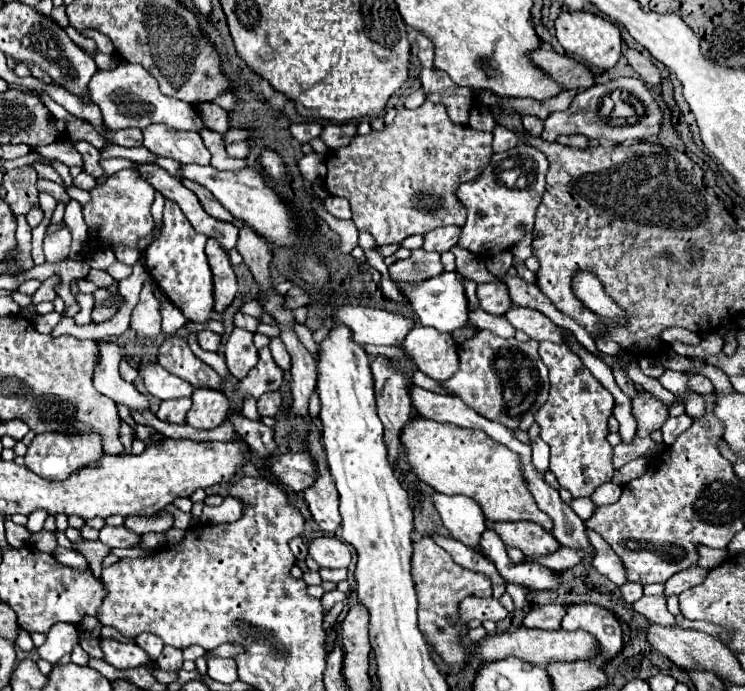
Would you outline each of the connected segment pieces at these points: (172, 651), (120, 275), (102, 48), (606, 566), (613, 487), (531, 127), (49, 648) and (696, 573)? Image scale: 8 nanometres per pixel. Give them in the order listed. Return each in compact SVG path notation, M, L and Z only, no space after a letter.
M164 645L164 651L162 651L160 657L156 659L156 665L158 665L162 671L180 669L180 667L182 667L182 651L176 649L176 647Z
M117 261L112 264L106 272L110 274L115 280L122 280L129 277L132 273L132 266L120 263Z
M86 29L82 32L85 37L93 39L98 47L98 51L105 54L113 54L115 51L112 41L103 33L95 29Z
M588 529L588 537L590 537L592 547L596 547L596 557L592 559L592 565L602 575L606 575L610 581L614 581L616 585L624 585L626 583L626 575L622 573L624 565L622 565L620 557L614 553L614 549L598 533L594 533L590 529Z
M608 481L604 485L598 485L596 491L590 495L594 505L606 505L606 503L614 503L620 497L620 485Z
M524 117L524 129L526 131L530 131L532 135L540 135L542 133L542 129L544 129L544 121L542 119L538 119L538 117Z
M56 623L52 625L46 643L38 649L40 659L50 661L52 665L58 663L66 653L72 651L72 647L78 643L78 633L72 623Z
M694 567L694 569L686 569L684 573L676 573L676 577L670 577L664 583L664 595L666 597L678 595L678 593L702 583L706 579L706 575L708 575L708 571L702 567Z

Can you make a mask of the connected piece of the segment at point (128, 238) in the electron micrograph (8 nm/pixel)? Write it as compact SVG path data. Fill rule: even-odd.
M124 169L110 175L102 185L92 189L92 201L82 207L84 221L94 233L98 247L130 247L136 249L140 239L146 239L154 231L154 219L150 205L154 201L154 187L146 183L134 169Z

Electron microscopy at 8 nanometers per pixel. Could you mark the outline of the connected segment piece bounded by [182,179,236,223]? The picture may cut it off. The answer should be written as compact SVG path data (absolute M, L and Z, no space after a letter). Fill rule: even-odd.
M182 179L182 185L196 193L196 197L198 197L200 203L202 203L202 207L208 211L208 215L212 215L214 219L220 219L220 221L236 223L236 219L232 217L232 213L228 213L228 209L224 209L224 207L216 201L216 197L212 197L212 195L208 193L208 189L204 189L202 185L198 185L198 183L194 183L194 181L188 181L188 179Z

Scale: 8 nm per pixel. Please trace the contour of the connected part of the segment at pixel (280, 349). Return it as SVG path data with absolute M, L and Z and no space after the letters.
M280 337L270 339L270 351L272 351L272 357L280 369L290 369L290 355L288 355L284 343L280 341Z

